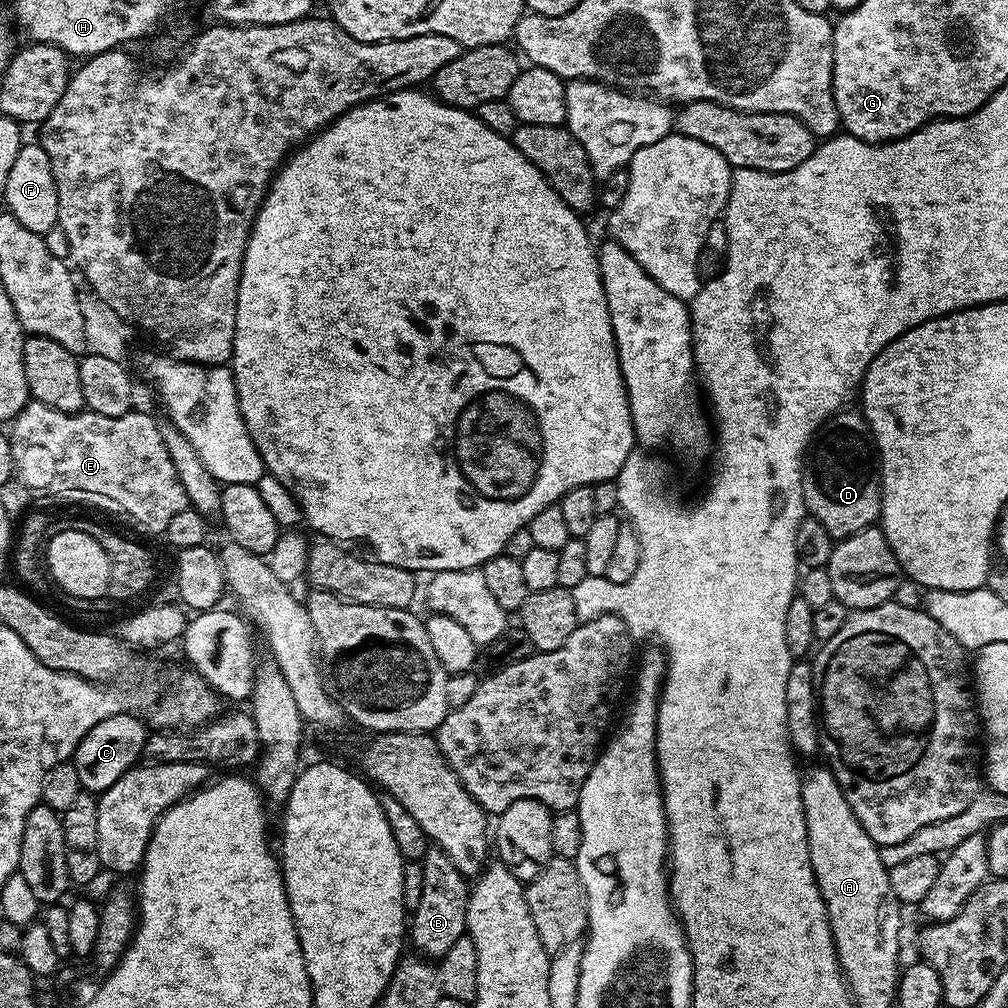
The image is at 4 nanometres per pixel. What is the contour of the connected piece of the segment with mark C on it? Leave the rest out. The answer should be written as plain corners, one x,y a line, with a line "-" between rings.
123,711
117,716
98,722
98,726
94,726
94,730
90,730
86,738
78,742
70,762
74,770
78,770
78,782
83,791
93,794
105,792
110,786
114,786
114,782
118,782
118,778
122,778
122,774
137,767
138,761
143,757
145,721
139,715
136,715
137,717
128,715
127,711

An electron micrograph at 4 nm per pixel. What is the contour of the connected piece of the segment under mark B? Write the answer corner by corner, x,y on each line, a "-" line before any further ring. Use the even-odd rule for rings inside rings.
429,847
424,859
419,862
422,869
422,898
418,908
410,914
410,944
424,958
439,958
466,935
466,906
470,884
466,877
446,858
441,848

